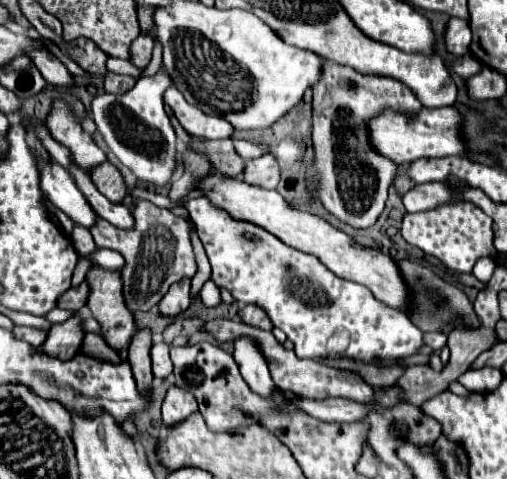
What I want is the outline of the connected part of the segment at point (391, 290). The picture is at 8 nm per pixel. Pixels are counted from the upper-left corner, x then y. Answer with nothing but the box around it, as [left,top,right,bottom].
[197,172,409,314]

